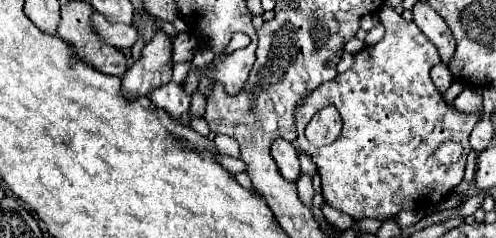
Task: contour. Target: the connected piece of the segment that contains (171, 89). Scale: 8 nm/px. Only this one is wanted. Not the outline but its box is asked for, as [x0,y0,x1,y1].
[150,81,190,119]

